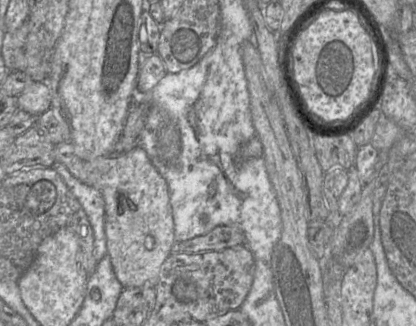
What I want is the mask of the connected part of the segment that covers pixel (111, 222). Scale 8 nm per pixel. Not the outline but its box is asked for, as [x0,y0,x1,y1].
[54,141,176,288]

